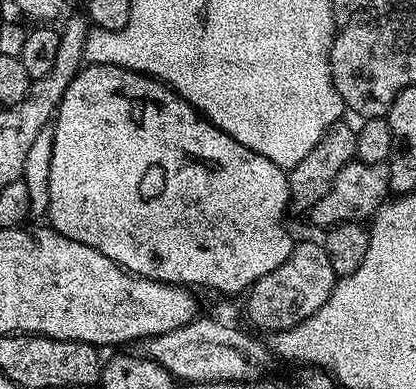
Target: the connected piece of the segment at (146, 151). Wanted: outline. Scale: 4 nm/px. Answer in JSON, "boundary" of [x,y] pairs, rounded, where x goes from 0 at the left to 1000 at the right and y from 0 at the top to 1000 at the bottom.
{"boundary":[[[216,162],[197,170],[195,185],[180,198],[180,208],[171,208],[171,219],[161,219],[161,239],[151,239],[151,260],[137,272],[137,290],[123,319],[123,334],[127,342],[127,380],[123,383],[123,506],[118,509],[118,540],[113,545],[115,581],[125,584],[130,594],[151,599],[151,609],[171,609],[171,620],[190,620],[200,630],[219,630],[219,640],[238,640],[238,650],[248,650],[248,661],[267,661],[267,671],[284,676],[298,697],[310,697],[317,707],[332,707],[334,712],[370,717],[385,728],[418,728],[433,738],[457,743],[514,738],[531,758],[570,758],[577,748],[579,756],[596,751],[611,728],[620,728],[625,717],[642,712],[642,702],[651,702],[651,692],[671,692],[671,681],[680,681],[680,671],[690,671],[690,661],[702,650],[709,614],[695,607],[692,589],[675,576],[675,560],[685,553],[685,530],[692,535],[700,522],[692,447],[680,445],[678,432],[661,429],[651,414],[620,409],[611,388],[591,388],[579,380],[575,362],[529,344],[519,321],[505,316],[481,285],[466,280],[440,249],[423,244],[397,213],[385,213],[358,193],[337,193],[329,183],[308,183],[276,167]]]}

